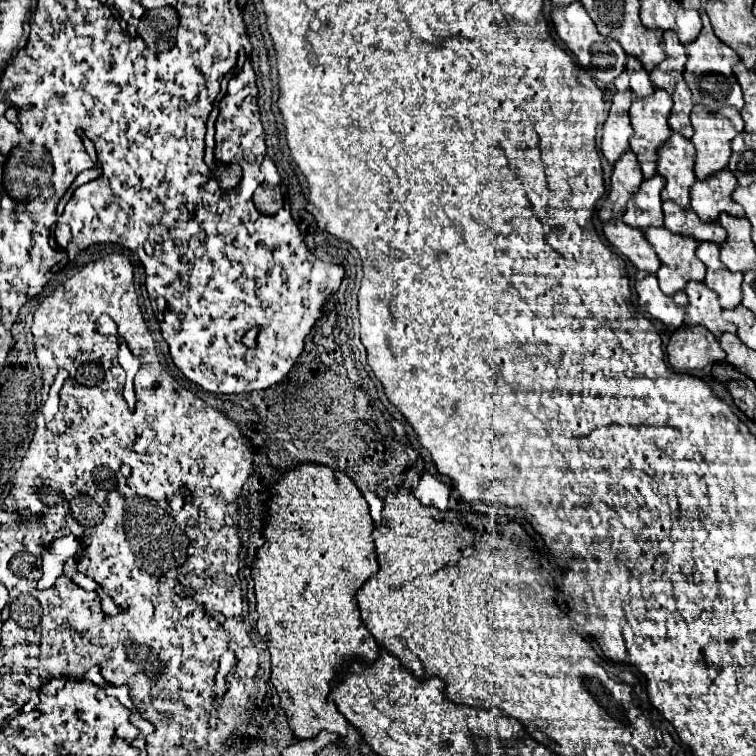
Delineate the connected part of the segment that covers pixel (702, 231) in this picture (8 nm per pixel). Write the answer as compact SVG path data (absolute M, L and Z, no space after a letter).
M663 202L665 228L673 234L691 236L695 240L711 240L721 244L725 240L725 228L719 222L703 222L693 210L683 210L673 202Z

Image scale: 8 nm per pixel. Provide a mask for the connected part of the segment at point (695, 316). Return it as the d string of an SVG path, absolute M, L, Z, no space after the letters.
M689 282L685 286L685 292L689 296L687 304L687 316L685 324L687 326L705 326L709 332L713 332L717 338L721 332L737 332L735 324L727 324L721 318L721 304L717 300L717 294L713 294L703 282Z

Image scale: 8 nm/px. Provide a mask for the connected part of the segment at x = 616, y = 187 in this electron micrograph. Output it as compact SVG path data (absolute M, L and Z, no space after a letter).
M627 150L617 164L613 166L611 174L611 190L607 196L607 204L599 208L601 222L607 222L611 218L621 218L625 212L625 204L633 192L637 192L639 184L643 182L641 168L637 164L637 156L633 156L631 150Z

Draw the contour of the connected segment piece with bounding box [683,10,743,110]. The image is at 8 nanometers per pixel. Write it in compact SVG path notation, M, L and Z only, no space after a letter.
M699 10L699 14L703 18L703 30L691 44L687 44L689 60L685 64L683 78L689 86L689 90L693 92L695 102L707 106L709 110L717 110L723 106L735 106L741 110L743 108L743 92L737 84L737 78L733 76L733 64L739 62L739 56L737 56L737 52L733 52L733 48L727 48L725 42L717 40L717 36L709 24L707 12Z

